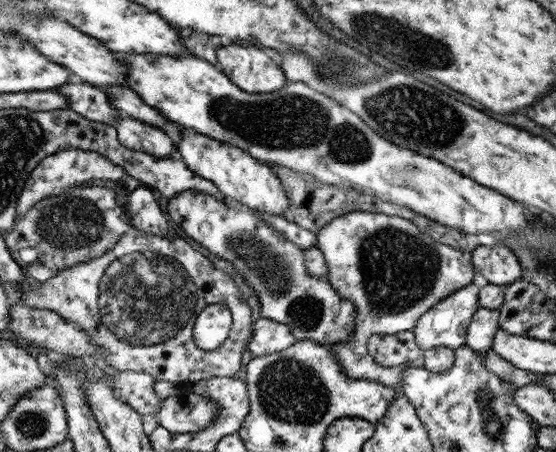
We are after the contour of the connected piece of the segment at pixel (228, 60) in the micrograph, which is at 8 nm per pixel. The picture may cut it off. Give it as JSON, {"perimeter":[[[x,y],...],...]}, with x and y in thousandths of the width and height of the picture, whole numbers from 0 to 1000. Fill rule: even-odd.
{"perimeter":[[[432,100],[396,102],[390,148],[448,208],[486,206],[513,190],[509,155],[466,108]]]}

